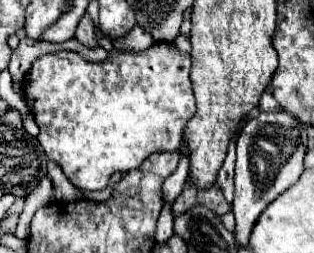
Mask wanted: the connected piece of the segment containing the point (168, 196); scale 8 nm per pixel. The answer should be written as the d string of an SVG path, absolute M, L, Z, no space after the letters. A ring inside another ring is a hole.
M183 141L183 145L181 145L181 161L179 161L179 165L177 165L177 169L175 169L175 173L173 175L169 175L167 179L165 179L165 183L163 183L163 201L165 203L173 203L175 199L177 199L177 195L181 193L181 189L183 189L183 183L185 183L185 179L187 179L187 175L189 175L189 159L187 159L187 143Z

